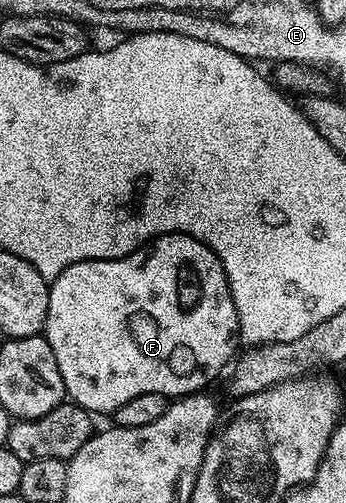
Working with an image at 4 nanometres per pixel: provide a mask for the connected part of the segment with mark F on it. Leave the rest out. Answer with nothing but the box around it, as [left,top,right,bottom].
[43,233,237,415]

